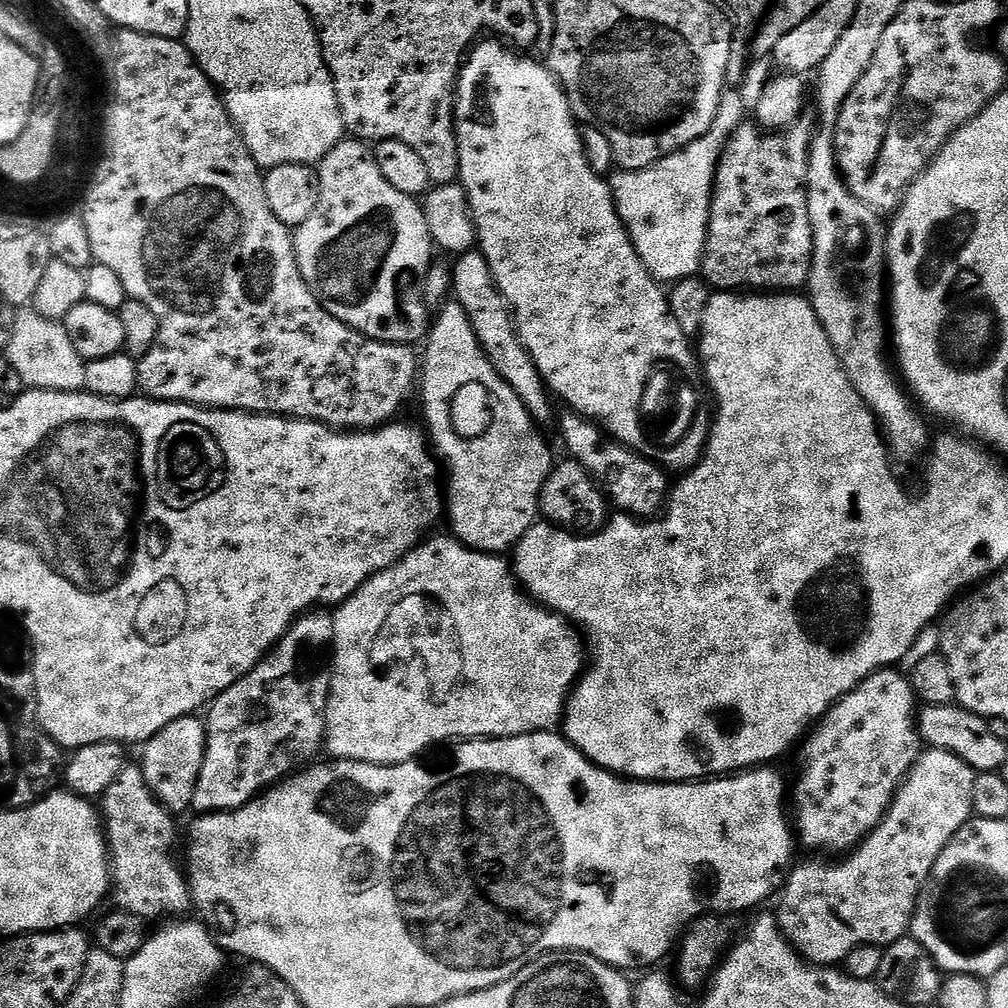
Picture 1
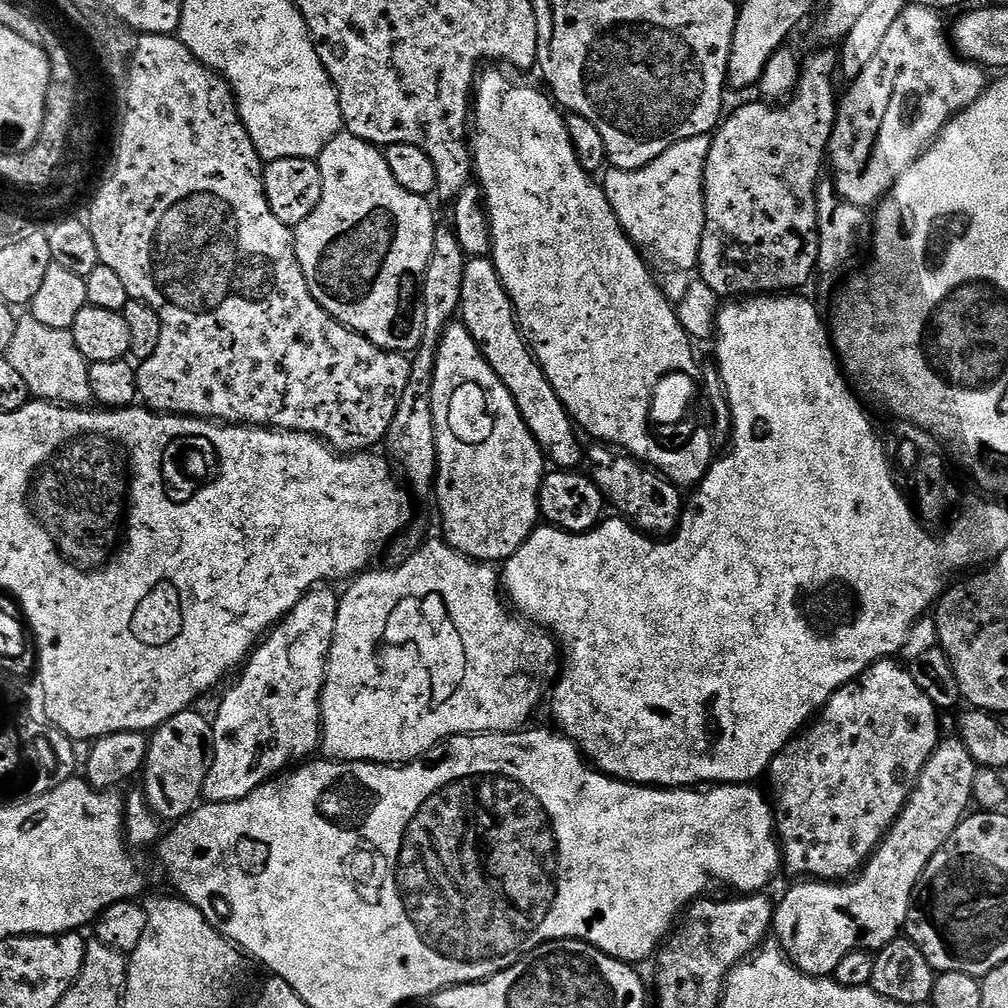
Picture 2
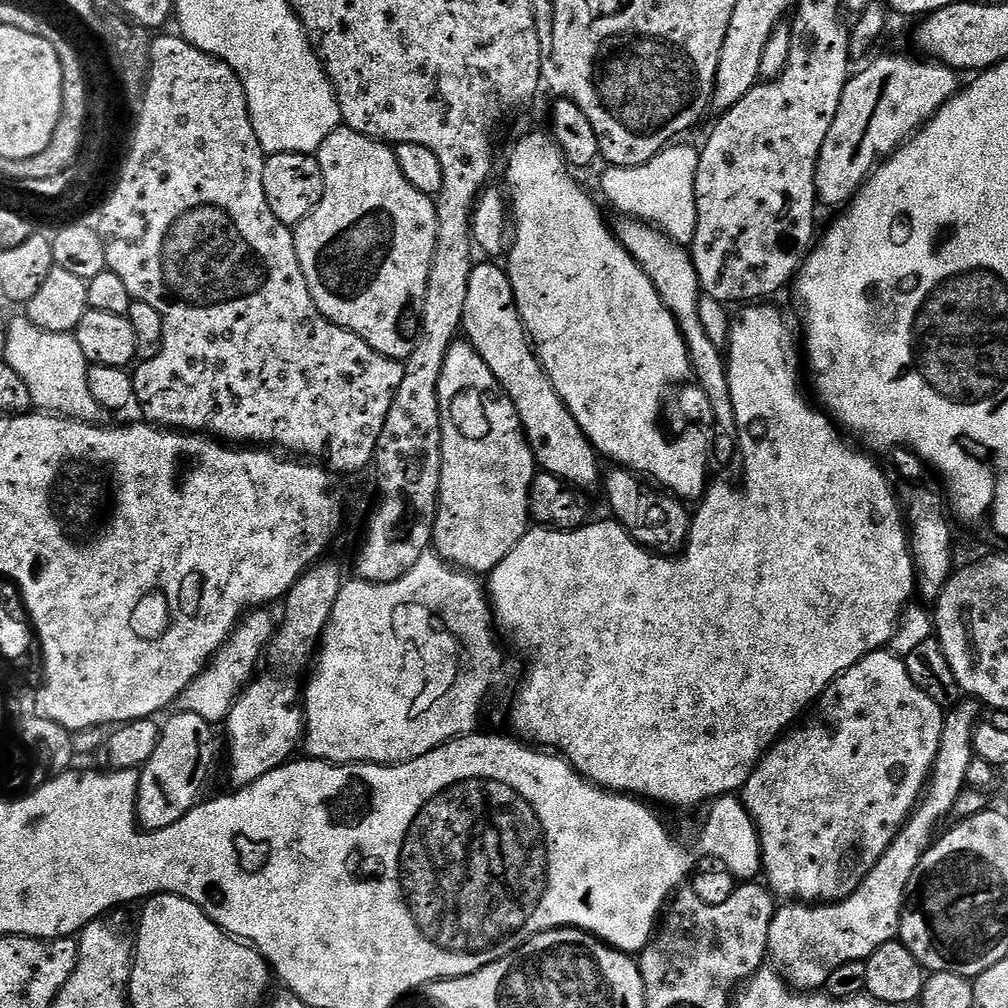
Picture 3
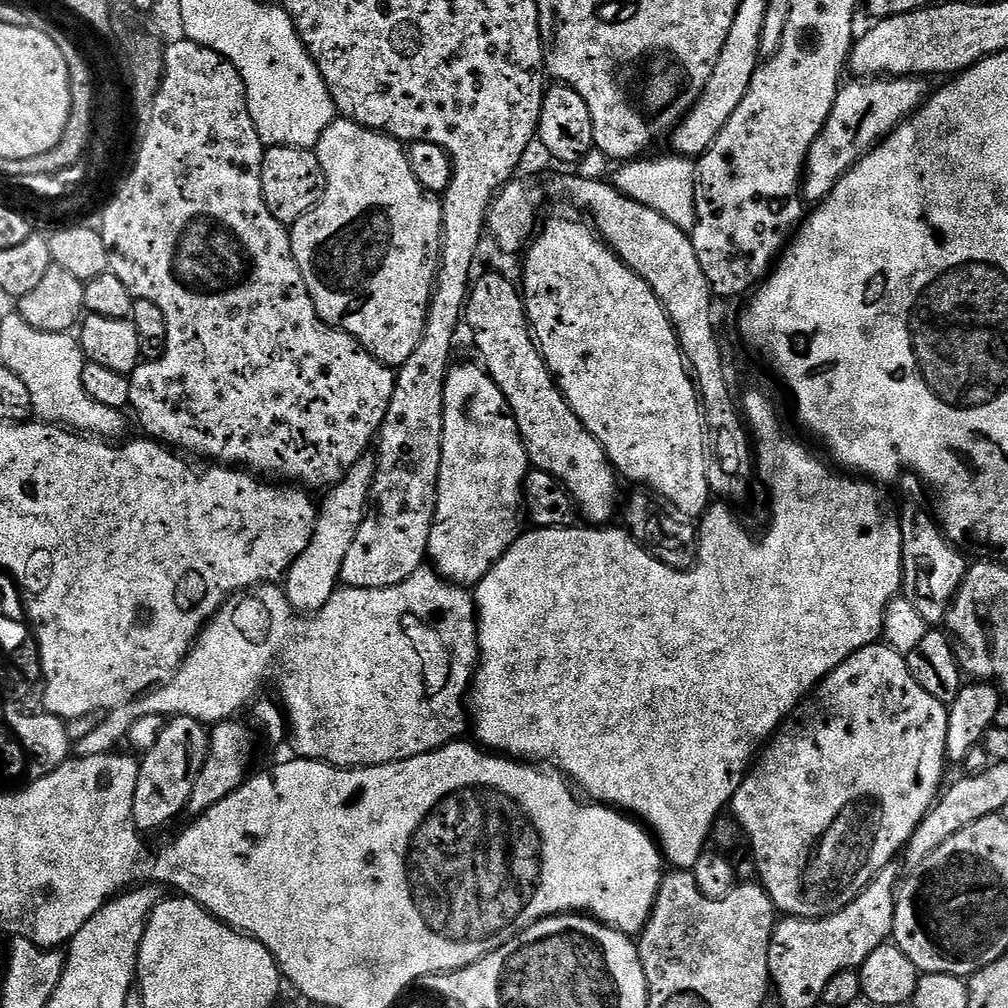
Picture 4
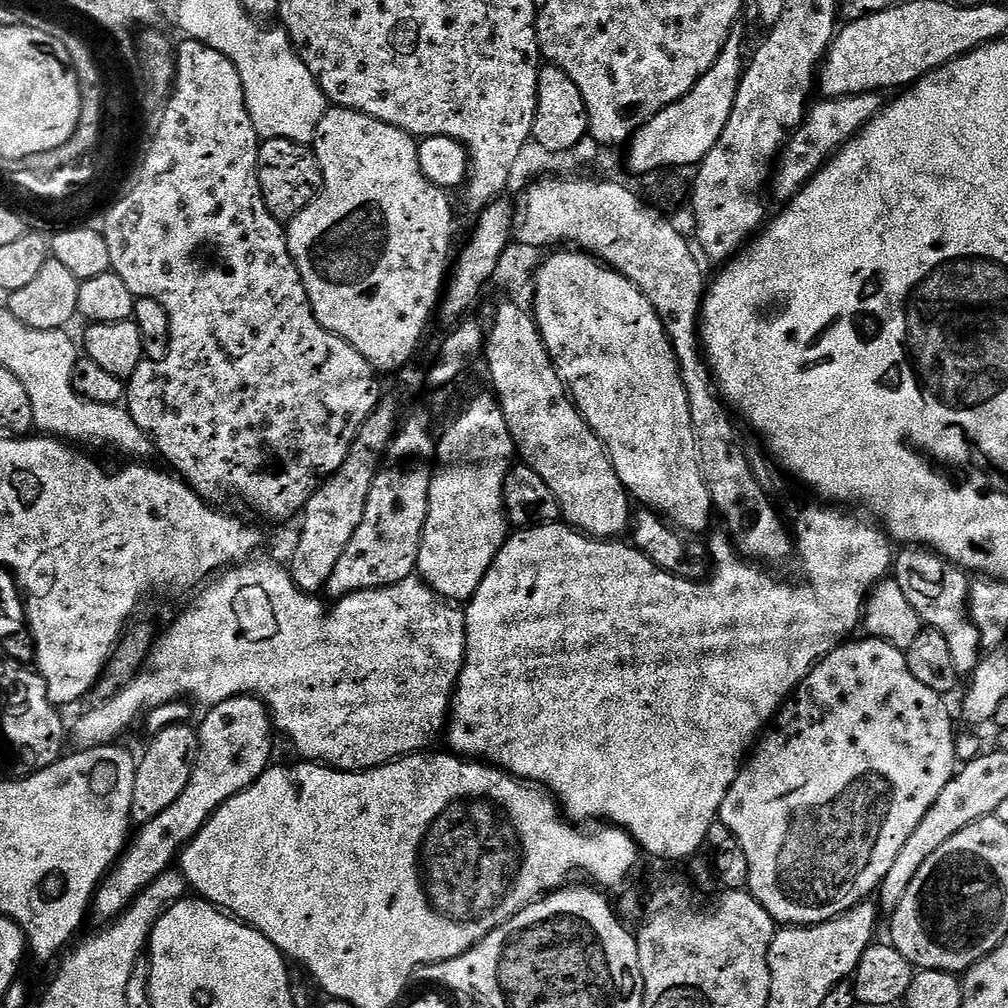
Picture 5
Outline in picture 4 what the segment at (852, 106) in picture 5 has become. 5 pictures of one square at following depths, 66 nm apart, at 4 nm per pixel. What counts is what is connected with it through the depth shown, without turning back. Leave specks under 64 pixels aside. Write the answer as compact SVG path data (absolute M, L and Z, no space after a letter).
M882 76L879 78L856 78L851 81L853 84L845 83L843 87L841 87L840 93L836 96L836 101L834 102L834 106L829 112L829 117L826 118L826 122L822 126L822 130L818 134L818 138L814 138L814 142L808 147L808 157L807 163L803 166L802 171L802 192L806 197L808 195L809 205L815 206L820 203L820 201L825 200L826 197L830 194L830 190L834 190L834 186L840 179L845 176L849 170L853 168L866 155L867 152L872 151L873 148L876 147L877 144L880 143L884 137L889 136L892 131L895 130L897 125L901 123L905 118L912 115L913 112L916 111L917 108L920 107L921 104L924 103L926 97L929 95L930 88L927 88L925 81L920 78L913 78L910 76Z

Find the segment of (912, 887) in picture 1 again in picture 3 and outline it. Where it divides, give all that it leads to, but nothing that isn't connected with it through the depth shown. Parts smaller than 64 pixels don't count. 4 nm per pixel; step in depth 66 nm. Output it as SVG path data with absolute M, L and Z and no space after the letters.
M964 698L945 715L942 742L920 803L912 809L912 815L886 854L882 854L874 870L870 870L854 894L835 902L788 902L777 907L776 916L770 922L768 956L771 967L793 989L823 989L826 978L830 978L838 966L846 962L867 961L878 946L886 946L886 942L899 937L900 915L910 878L924 853L932 847L936 827L953 813L967 785L967 770L974 757L972 734L981 719L980 711L982 708L977 701Z

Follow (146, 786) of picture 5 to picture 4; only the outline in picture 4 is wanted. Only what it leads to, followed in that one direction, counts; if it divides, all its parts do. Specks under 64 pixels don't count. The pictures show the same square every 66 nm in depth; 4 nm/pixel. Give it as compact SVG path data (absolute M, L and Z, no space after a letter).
M174 716L165 723L158 734L158 742L143 753L138 770L138 786L134 786L134 810L132 817L136 830L141 834L164 828L176 815L187 809L190 794L194 794L194 782L202 774L202 766L208 757L210 732L200 721L189 716Z

